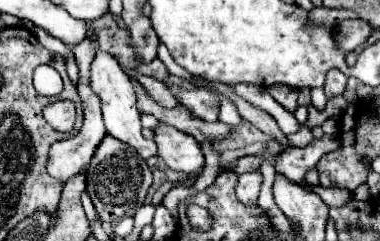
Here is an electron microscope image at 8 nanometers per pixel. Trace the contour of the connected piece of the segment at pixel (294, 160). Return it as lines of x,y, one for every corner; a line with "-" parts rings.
324,136
322,140
314,140
306,148
294,148
290,152
278,154
274,168
276,168
276,172
282,172
290,180
302,184
306,172
316,168
320,156
330,152
330,150
334,150
336,146
338,146
338,138
336,136

